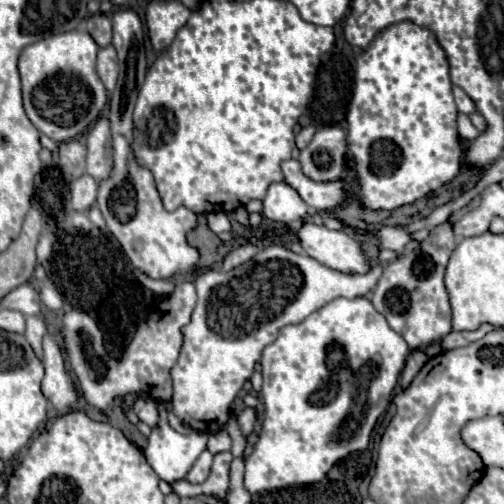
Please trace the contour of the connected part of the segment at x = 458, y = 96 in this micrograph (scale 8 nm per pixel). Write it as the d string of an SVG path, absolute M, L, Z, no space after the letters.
M452 88L454 90L454 100L456 100L456 106L462 114L474 114L476 112L476 106L472 102L472 98L462 90L462 88Z

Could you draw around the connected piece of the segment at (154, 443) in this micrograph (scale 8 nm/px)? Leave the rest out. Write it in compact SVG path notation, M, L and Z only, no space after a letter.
M158 402L160 408L160 424L152 430L148 438L148 446L144 448L144 456L154 472L166 480L168 484L182 480L198 460L198 456L206 450L208 434L192 430L190 434L180 434L172 430L166 422L166 406Z

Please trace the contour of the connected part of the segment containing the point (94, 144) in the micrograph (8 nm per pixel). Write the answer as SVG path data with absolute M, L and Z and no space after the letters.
M100 118L86 136L86 172L96 180L108 176L108 168L112 168L112 138L108 120Z

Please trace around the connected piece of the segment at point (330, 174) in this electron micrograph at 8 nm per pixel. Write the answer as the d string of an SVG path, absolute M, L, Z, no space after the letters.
M328 125L317 130L312 142L300 150L298 162L310 180L332 182L338 180L344 170L344 154L344 132L338 126Z

